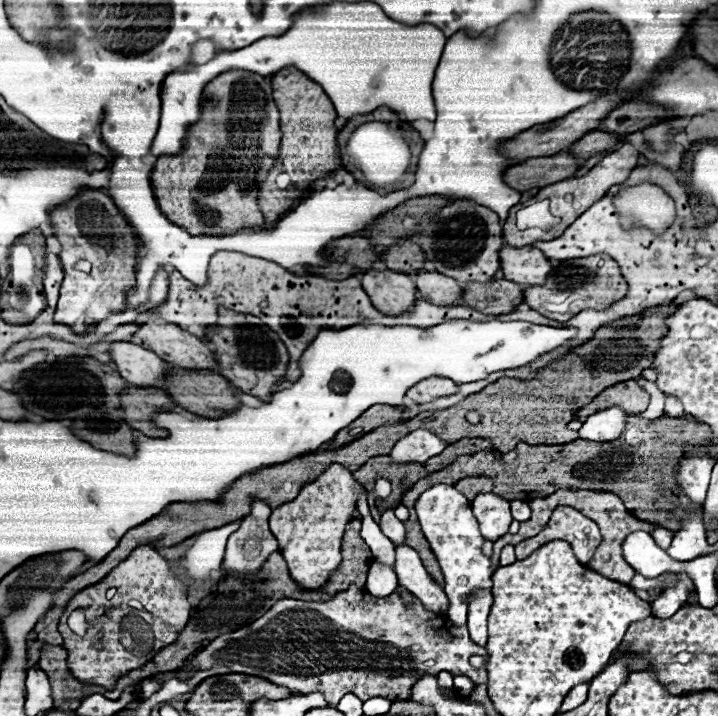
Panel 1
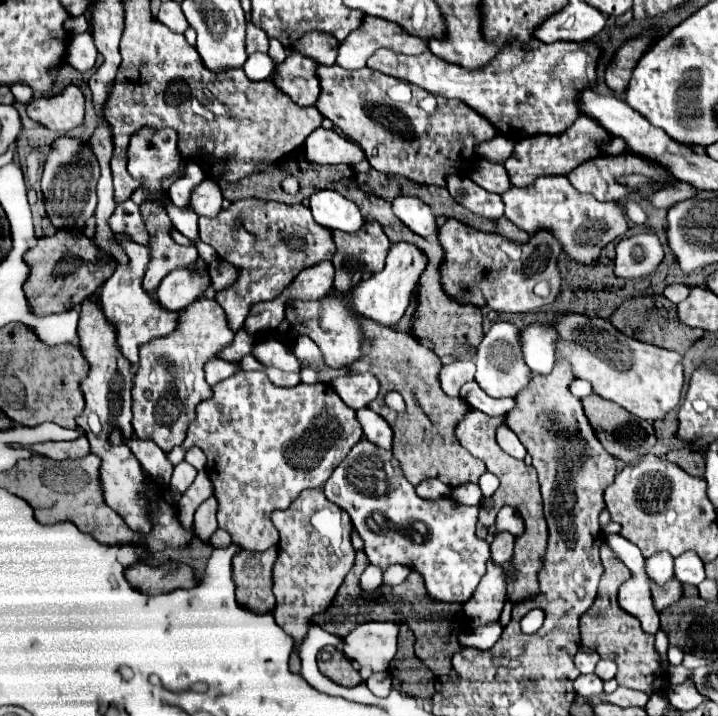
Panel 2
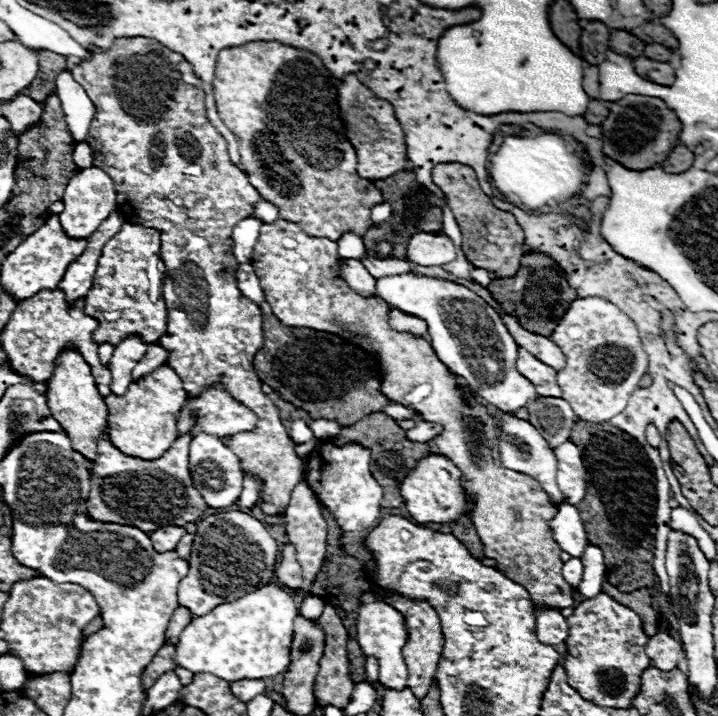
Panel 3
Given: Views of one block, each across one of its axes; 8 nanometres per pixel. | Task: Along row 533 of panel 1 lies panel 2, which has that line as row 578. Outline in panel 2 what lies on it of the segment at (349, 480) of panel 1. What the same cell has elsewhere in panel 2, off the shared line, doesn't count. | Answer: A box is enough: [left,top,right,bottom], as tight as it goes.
[272,488,354,672]

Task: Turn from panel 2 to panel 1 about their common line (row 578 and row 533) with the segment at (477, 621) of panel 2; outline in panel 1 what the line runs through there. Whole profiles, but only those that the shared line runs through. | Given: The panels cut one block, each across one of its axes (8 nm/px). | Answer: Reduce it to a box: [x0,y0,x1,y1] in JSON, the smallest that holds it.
[472,492,512,542]

